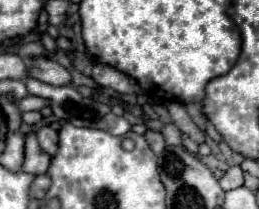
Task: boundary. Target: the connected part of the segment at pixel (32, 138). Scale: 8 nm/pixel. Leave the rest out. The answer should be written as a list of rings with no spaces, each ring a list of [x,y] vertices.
[[[37,122],[33,126],[33,130],[25,136],[25,162],[23,162],[23,172],[29,172],[29,174],[45,174],[47,168],[49,168],[49,154],[45,154],[37,142],[37,130],[41,128],[43,124]]]

